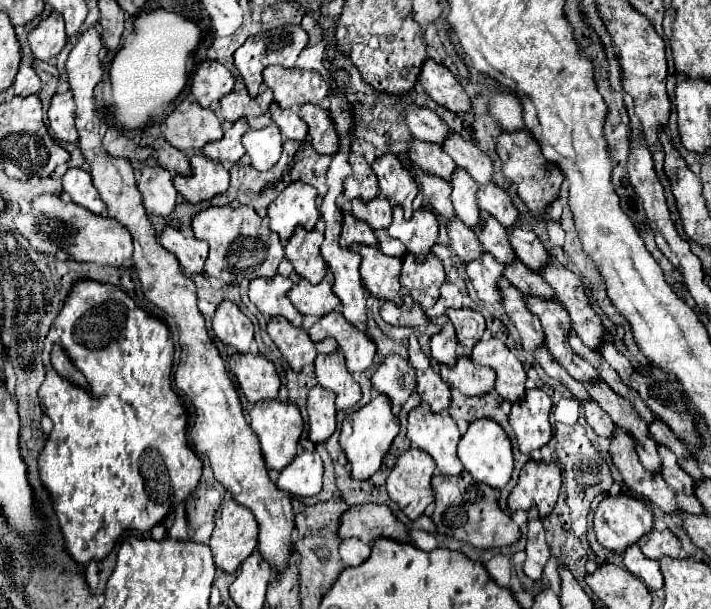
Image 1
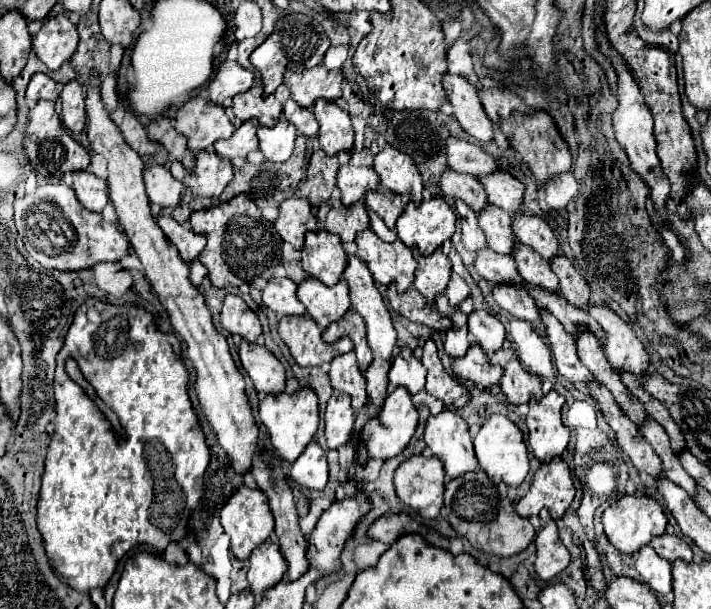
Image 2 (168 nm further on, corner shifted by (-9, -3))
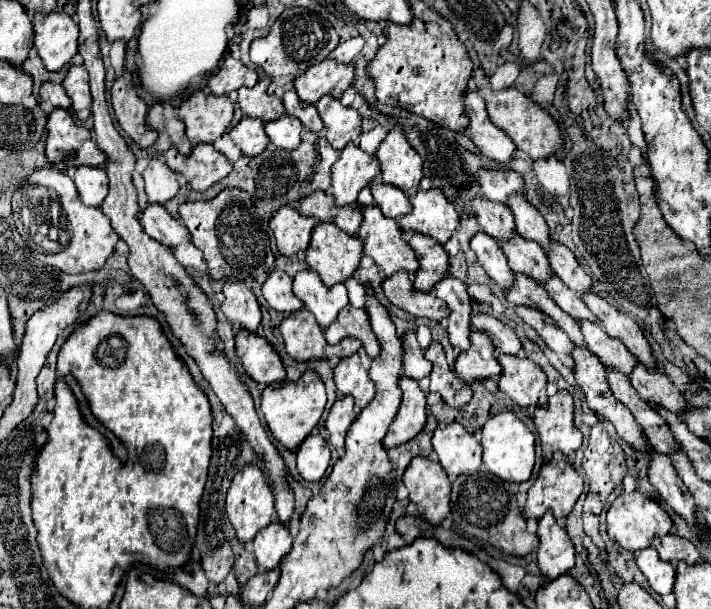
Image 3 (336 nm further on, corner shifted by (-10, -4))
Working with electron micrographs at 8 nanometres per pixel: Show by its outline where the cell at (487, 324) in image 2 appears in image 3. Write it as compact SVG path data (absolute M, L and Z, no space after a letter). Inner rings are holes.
M477 314L477 316L471 318L471 324L473 324L475 330L485 332L485 334L493 340L497 352L517 354L517 352L521 350L521 340L519 340L519 336L515 334L515 330L509 328L509 326L505 326L505 324L503 324L501 320L497 320L495 316Z

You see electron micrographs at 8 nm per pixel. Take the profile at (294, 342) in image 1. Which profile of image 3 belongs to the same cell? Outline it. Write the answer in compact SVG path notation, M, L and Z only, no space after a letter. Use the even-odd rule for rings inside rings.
M307 308L297 310L295 314L287 316L279 326L285 338L287 354L297 362L307 362L313 358L331 358L333 354L343 354L343 344L329 346L315 316Z

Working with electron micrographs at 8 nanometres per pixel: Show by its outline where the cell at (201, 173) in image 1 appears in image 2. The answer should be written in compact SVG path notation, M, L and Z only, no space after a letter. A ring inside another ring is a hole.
M200 151L196 155L194 173L186 171L178 161L174 161L170 171L196 197L220 197L234 177L232 163L228 159L218 159L214 151Z

